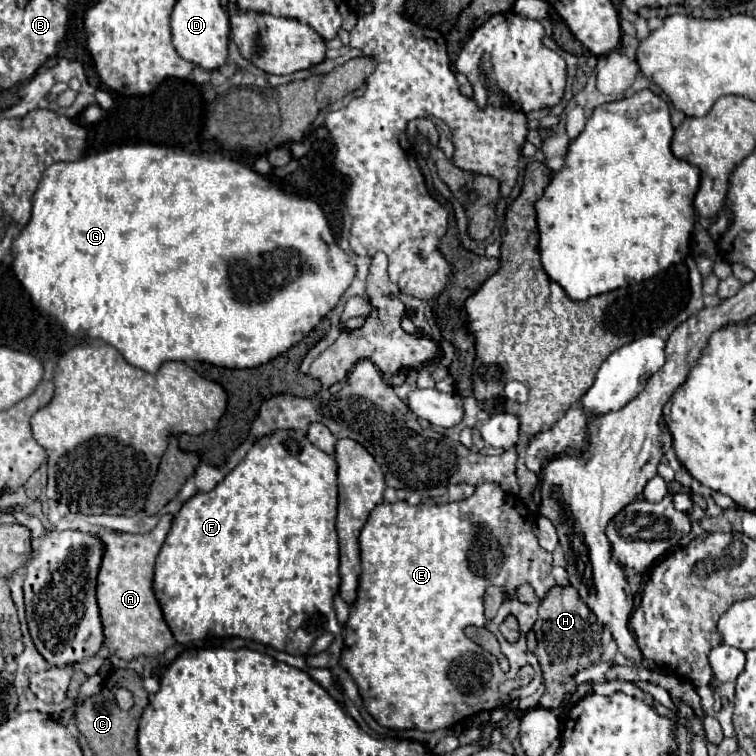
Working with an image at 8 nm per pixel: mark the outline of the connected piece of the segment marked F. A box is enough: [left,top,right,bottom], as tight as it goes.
[154,430,342,654]

